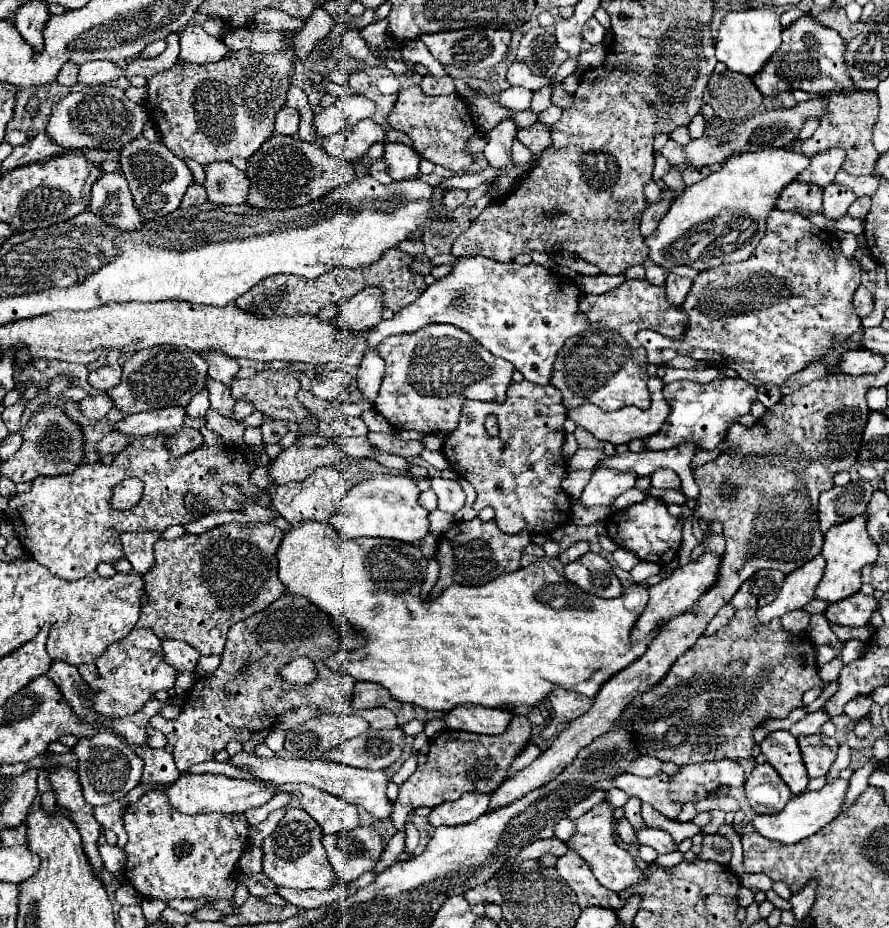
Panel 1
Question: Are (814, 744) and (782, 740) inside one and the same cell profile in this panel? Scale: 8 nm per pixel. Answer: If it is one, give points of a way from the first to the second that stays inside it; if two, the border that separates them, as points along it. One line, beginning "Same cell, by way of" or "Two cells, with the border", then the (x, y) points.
Two cells, with the border (797, 738), (798, 746), (802, 755), (802, 760), (805, 764), (807, 775), (810, 777), (810, 779)

